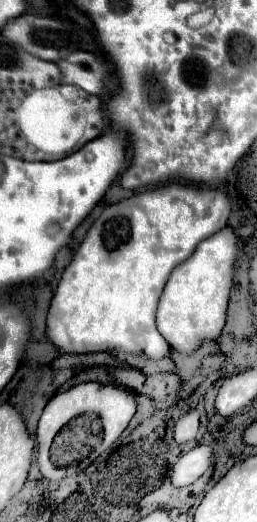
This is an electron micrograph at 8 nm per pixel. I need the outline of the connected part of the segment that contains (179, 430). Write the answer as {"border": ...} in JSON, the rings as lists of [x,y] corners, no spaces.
{"border":[[[190,411],[178,419],[176,429],[174,429],[174,441],[178,445],[192,443],[192,441],[196,441],[196,433],[198,433],[198,413]]]}

